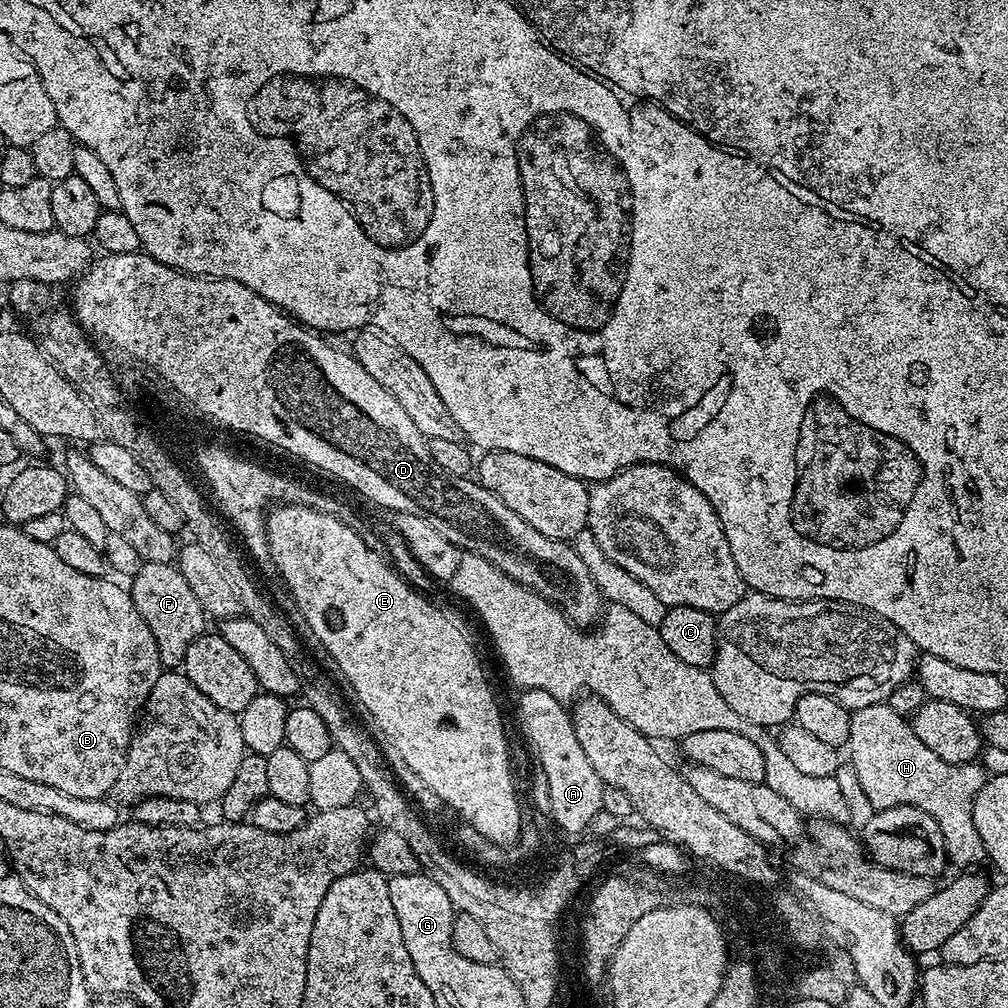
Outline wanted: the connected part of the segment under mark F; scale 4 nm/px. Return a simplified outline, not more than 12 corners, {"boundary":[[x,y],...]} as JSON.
{"boundary":[[141,563],[132,601],[179,669],[206,613],[175,563]]}

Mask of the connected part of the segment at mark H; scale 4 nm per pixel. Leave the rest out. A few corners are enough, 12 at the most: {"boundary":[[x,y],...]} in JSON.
{"boundary":[[886,702],[846,752],[876,810],[918,806],[949,861],[985,863],[979,763],[942,762]]}

